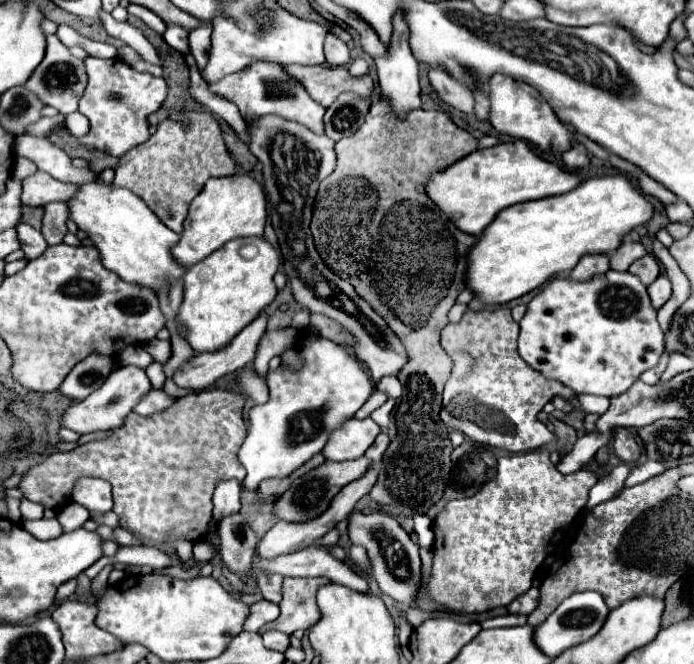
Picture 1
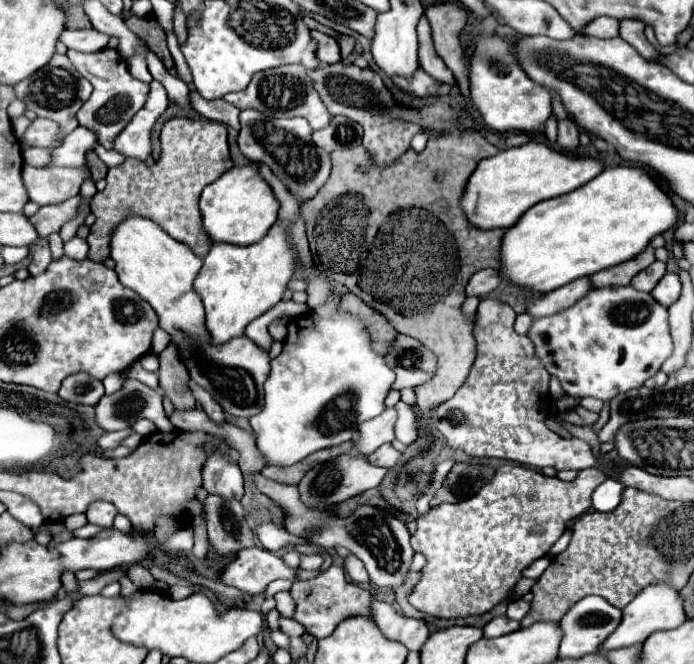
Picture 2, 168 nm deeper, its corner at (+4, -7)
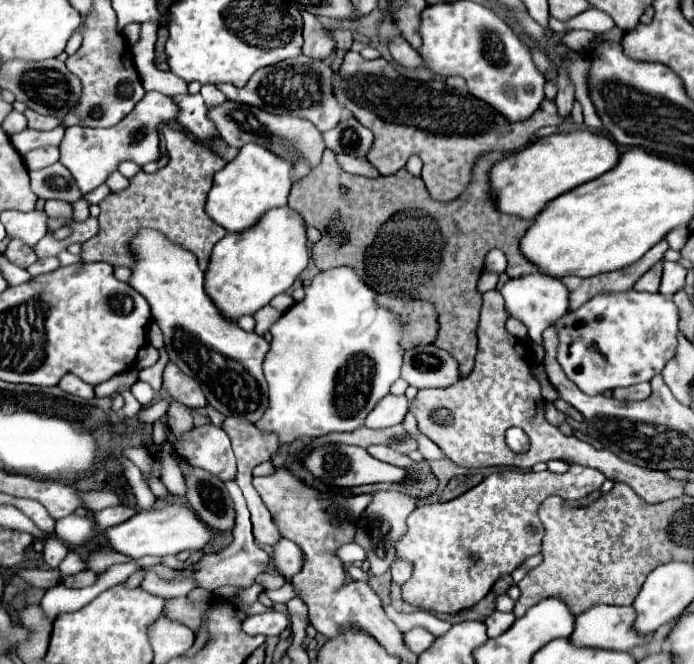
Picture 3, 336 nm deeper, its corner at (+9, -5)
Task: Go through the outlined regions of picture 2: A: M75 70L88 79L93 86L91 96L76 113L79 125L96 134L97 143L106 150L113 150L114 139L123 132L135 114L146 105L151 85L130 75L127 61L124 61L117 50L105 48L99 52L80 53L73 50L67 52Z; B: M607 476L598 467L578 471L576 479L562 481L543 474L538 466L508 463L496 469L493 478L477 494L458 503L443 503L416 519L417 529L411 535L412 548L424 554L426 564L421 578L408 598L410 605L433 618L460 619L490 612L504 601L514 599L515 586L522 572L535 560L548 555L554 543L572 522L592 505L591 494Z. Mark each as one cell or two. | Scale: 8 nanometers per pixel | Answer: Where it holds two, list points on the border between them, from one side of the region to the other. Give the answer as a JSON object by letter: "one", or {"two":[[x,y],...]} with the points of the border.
{"A":"one","B":"one"}

